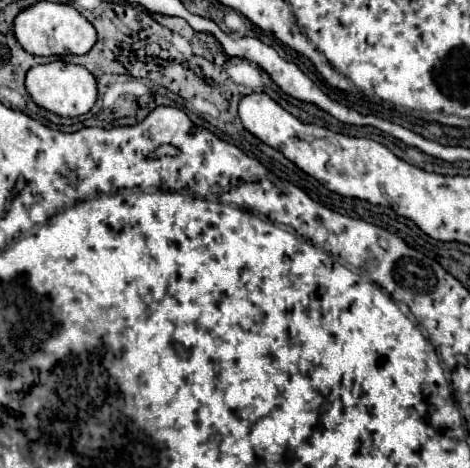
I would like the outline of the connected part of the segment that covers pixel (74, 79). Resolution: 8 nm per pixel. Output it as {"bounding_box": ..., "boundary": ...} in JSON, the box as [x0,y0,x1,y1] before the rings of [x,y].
{"bounding_box":[27,61,97,117],"boundary":[[[53,61],[47,65],[35,65],[27,73],[27,93],[29,97],[43,109],[61,115],[61,117],[77,117],[85,115],[97,101],[97,83],[95,77],[81,65],[71,65],[63,61]]]}

